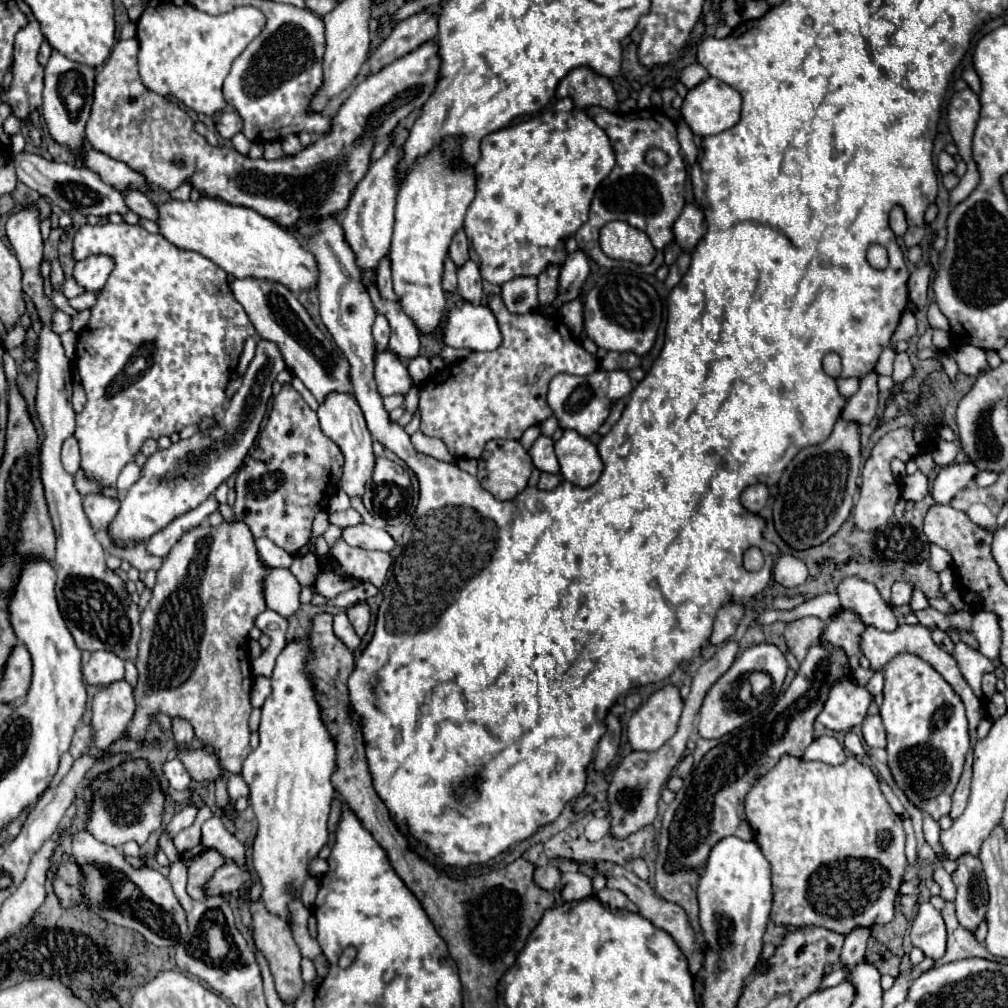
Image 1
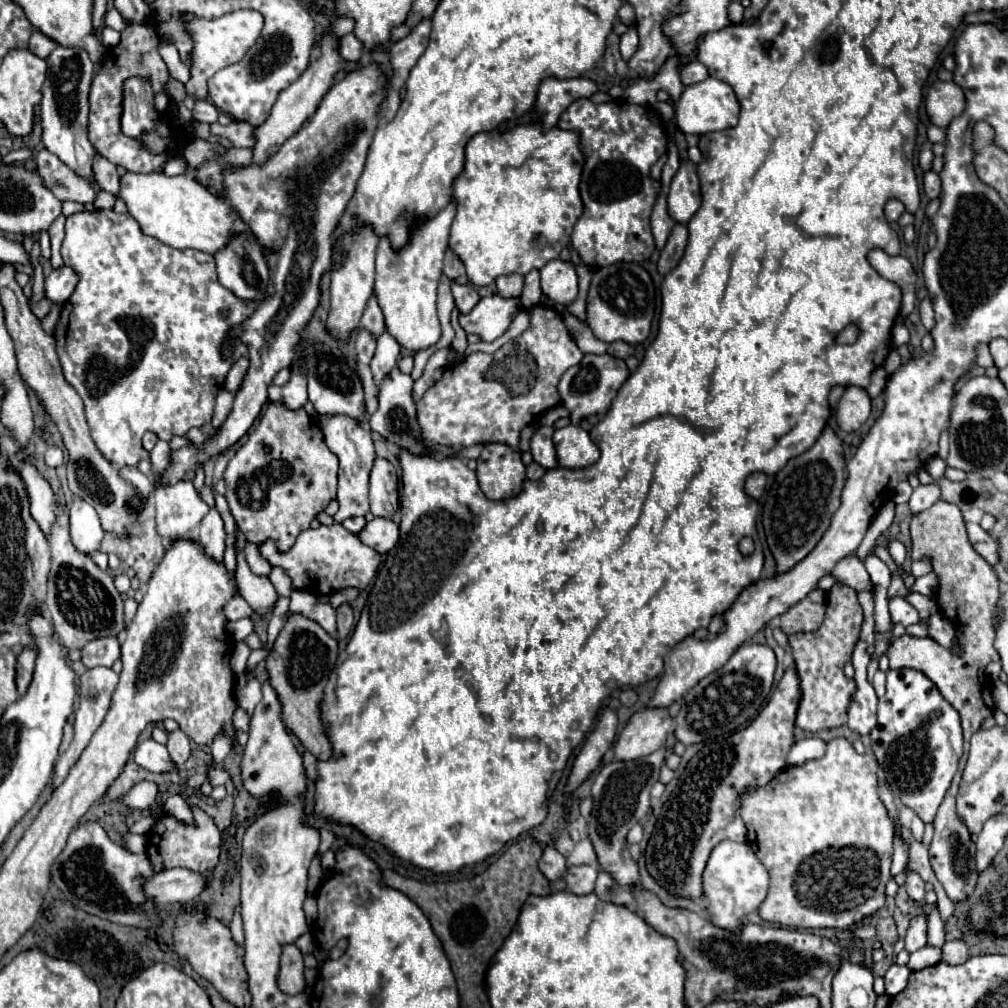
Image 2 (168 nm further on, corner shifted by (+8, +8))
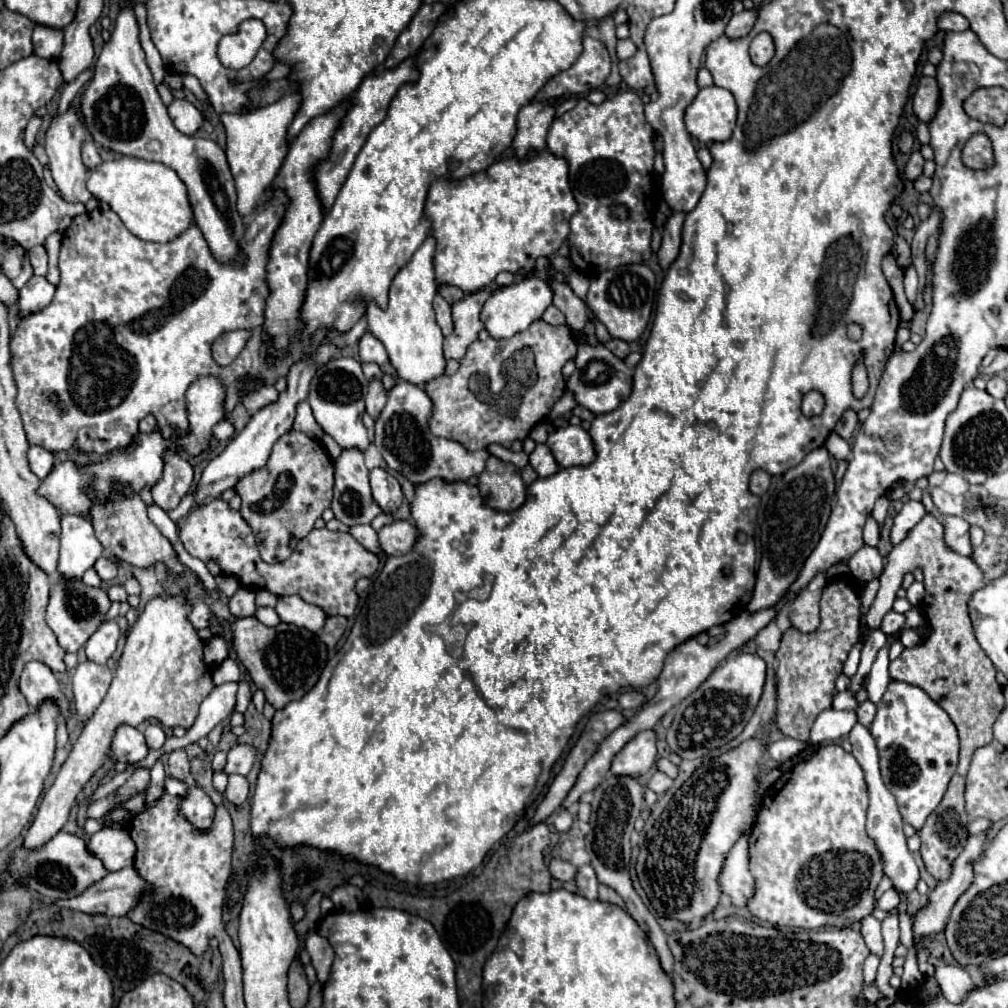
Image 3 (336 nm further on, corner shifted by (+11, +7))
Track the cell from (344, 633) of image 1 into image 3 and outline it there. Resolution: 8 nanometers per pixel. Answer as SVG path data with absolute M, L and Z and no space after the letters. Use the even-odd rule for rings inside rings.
M285 596L277 600L275 612L279 614L279 618L287 624L295 624L299 628L307 628L311 632L319 632L325 626L325 612L319 606L301 602L301 598L297 596Z

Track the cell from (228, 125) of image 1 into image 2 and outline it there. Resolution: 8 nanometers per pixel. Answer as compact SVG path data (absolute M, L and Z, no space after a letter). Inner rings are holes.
M196 101L194 109L192 109L192 115L194 115L196 121L202 121L202 123L214 123L214 121L218 121L220 111L218 111L210 101Z

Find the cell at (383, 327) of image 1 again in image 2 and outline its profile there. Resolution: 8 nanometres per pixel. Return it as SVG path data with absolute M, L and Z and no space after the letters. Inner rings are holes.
M358 329L358 335L356 335L356 351L358 351L358 361L368 365L374 351L376 351L376 339L370 331L366 329Z

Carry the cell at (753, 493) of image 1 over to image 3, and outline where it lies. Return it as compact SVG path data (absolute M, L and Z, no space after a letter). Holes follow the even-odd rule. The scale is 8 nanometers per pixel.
M755 470L755 472L751 474L749 488L751 488L751 492L753 492L753 494L761 496L763 492L767 492L769 484L771 484L771 476L769 476L765 470Z

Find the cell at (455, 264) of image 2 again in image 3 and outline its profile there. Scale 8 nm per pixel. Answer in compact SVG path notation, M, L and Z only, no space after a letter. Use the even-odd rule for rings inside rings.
M441 286L441 288L439 288L439 294L441 294L449 304L459 302L459 300L465 298L465 292L463 292L461 288L455 288L455 286Z

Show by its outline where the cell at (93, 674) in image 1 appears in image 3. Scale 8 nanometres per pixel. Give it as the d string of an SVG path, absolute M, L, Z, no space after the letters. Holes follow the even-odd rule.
M115 620L103 622L103 624L95 630L95 634L87 640L87 644L85 644L87 658L93 660L93 662L105 664L105 662L113 656L113 652L115 652L115 648L117 648L119 636L121 636L121 630L119 630L119 626L117 626Z

